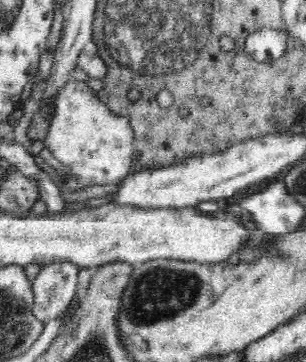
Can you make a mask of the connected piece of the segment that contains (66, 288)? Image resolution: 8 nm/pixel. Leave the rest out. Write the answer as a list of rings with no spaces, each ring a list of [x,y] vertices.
[[[70,262],[49,264],[31,279],[32,312],[41,322],[60,316],[72,303],[77,291],[78,265]]]

